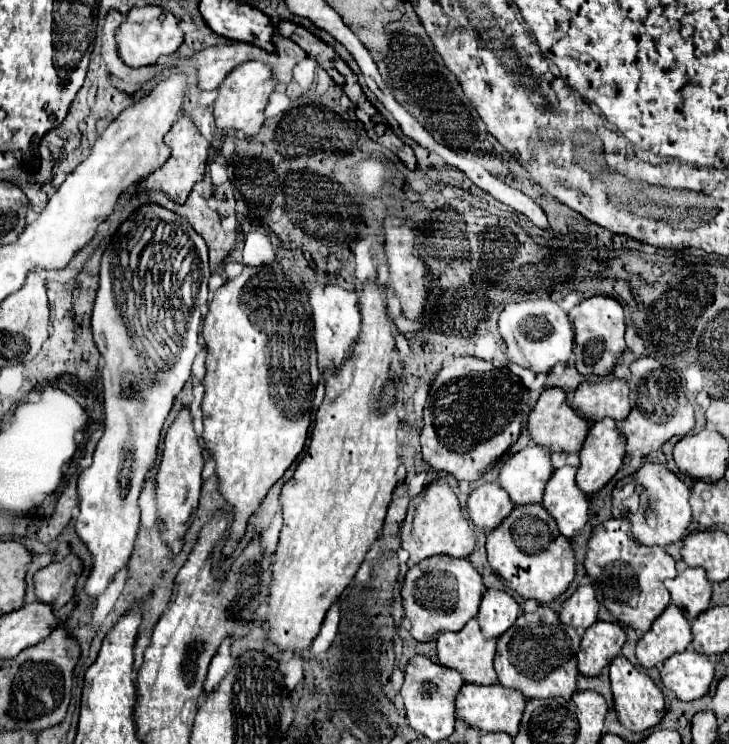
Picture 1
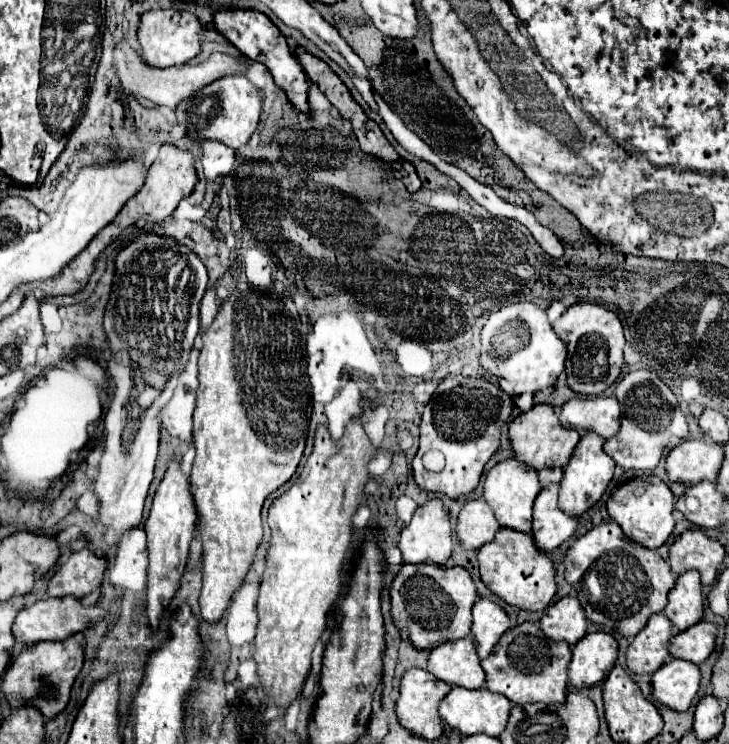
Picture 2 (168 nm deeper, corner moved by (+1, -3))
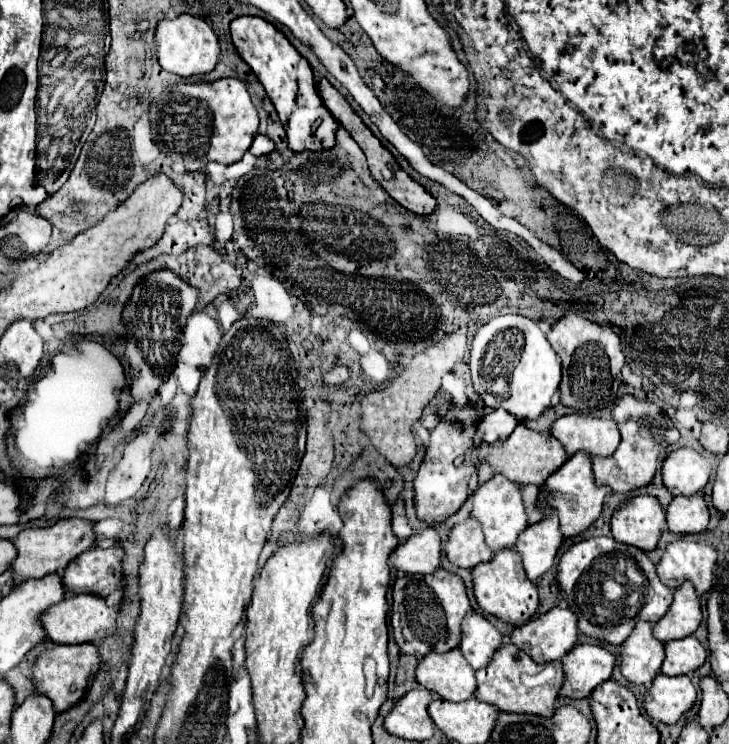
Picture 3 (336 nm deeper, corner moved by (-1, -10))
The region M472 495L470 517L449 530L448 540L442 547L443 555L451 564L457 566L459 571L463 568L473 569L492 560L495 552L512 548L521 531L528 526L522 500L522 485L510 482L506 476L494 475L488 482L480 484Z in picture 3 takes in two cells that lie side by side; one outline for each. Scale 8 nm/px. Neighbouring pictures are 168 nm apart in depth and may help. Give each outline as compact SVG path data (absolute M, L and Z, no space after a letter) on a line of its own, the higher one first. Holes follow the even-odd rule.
M497 474L488 482L480 484L472 495L473 506L471 506L470 518L477 520L481 525L487 548L493 553L512 548L521 531L528 526L522 500L522 485L510 482L506 476Z
M473 518L455 524L448 534L442 553L454 566L461 569L486 563L493 559L494 553L487 548L481 525Z

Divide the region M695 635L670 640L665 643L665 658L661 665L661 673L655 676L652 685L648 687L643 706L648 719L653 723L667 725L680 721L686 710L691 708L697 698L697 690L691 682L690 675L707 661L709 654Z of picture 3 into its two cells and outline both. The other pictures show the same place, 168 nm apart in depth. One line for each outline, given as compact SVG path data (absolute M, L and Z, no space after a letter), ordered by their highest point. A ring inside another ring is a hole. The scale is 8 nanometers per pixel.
M695 635L665 643L661 673L667 676L691 675L707 661L709 654Z
M663 673L655 676L643 702L650 721L672 725L682 719L697 698L697 690L689 676L667 676Z

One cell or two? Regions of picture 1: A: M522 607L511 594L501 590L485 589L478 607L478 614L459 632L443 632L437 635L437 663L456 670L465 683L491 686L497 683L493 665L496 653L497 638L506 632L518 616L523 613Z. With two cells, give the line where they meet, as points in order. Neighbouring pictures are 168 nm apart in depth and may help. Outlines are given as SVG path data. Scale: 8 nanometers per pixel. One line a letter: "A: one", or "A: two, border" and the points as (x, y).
A: two, border (475, 616), (479, 629), (484, 636), (487, 639), (496, 639)

